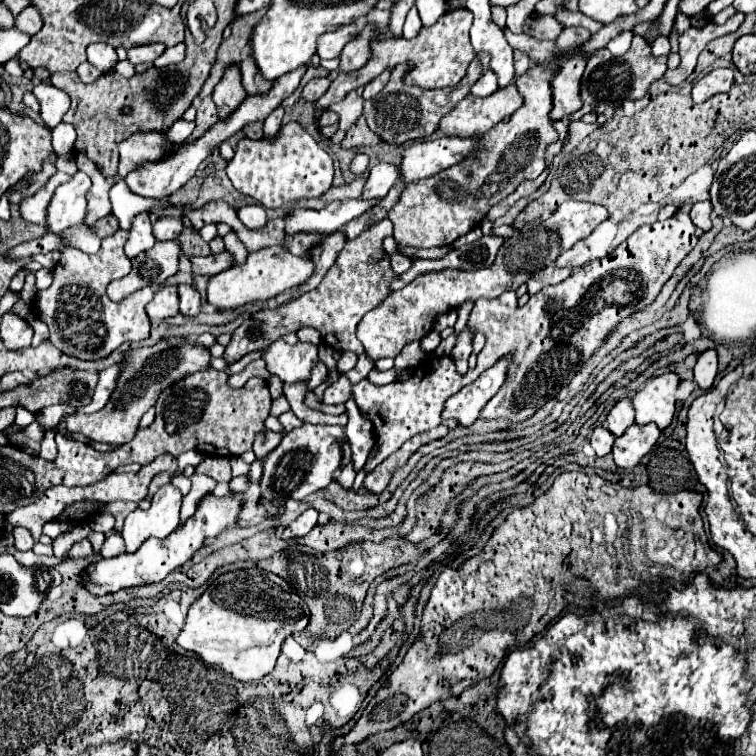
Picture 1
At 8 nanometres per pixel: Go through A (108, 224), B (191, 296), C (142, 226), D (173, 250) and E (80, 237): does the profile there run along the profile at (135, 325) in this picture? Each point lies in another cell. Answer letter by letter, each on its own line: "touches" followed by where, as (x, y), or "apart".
A: touches (111, 234)
B: apart
C: touches (124, 245)
D: touches (121, 278)
E: touches (83, 251)

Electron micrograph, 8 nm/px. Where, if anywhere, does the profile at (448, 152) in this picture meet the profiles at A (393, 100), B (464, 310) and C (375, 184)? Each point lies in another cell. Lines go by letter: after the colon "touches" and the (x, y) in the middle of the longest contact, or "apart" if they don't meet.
A: touches (412, 141)
B: apart
C: touches (398, 174)

